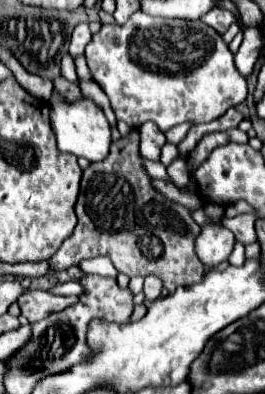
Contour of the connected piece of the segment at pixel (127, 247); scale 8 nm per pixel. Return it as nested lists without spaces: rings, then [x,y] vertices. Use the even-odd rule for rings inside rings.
[[[133,129],[127,137],[121,137],[111,143],[109,157],[105,161],[91,163],[81,177],[81,193],[75,205],[75,213],[79,217],[79,223],[69,239],[63,241],[61,249],[51,257],[51,269],[67,269],[69,265],[77,265],[83,259],[105,255],[113,261],[117,271],[127,273],[129,277],[145,277],[149,273],[155,273],[163,279],[163,287],[173,293],[181,285],[193,285],[203,279],[205,267],[201,265],[199,257],[195,255],[195,239],[201,233],[201,227],[193,221],[191,211],[185,207],[165,199],[161,193],[157,193],[151,185],[149,175],[141,167],[139,159],[139,133]]]

